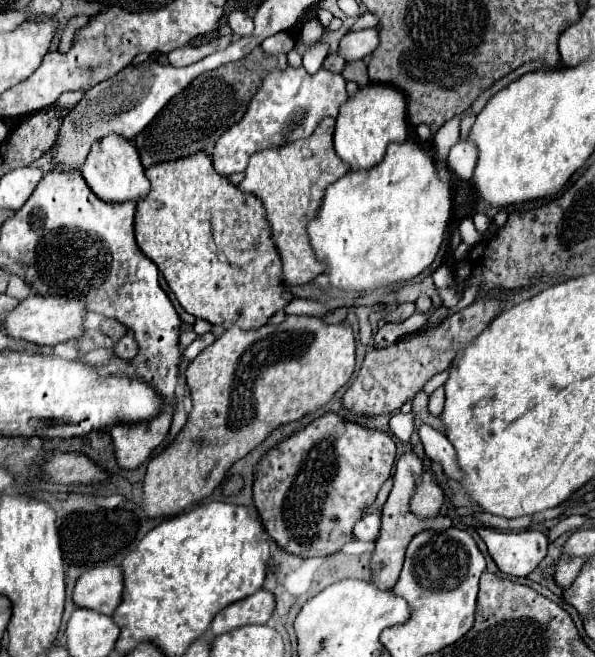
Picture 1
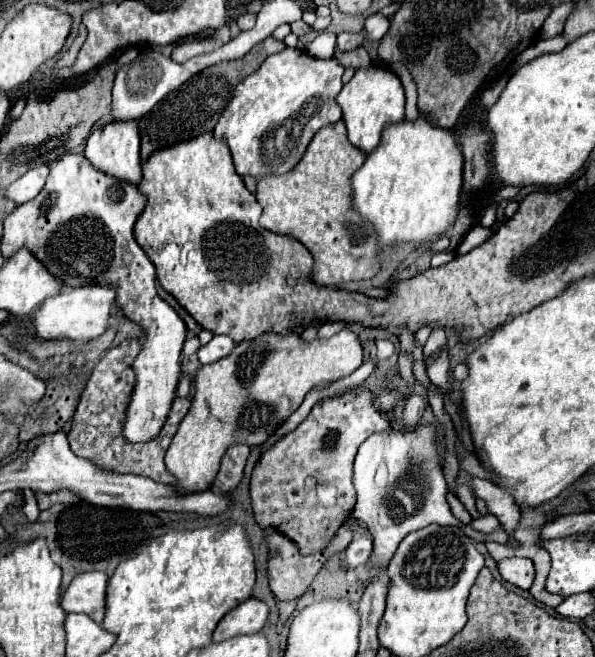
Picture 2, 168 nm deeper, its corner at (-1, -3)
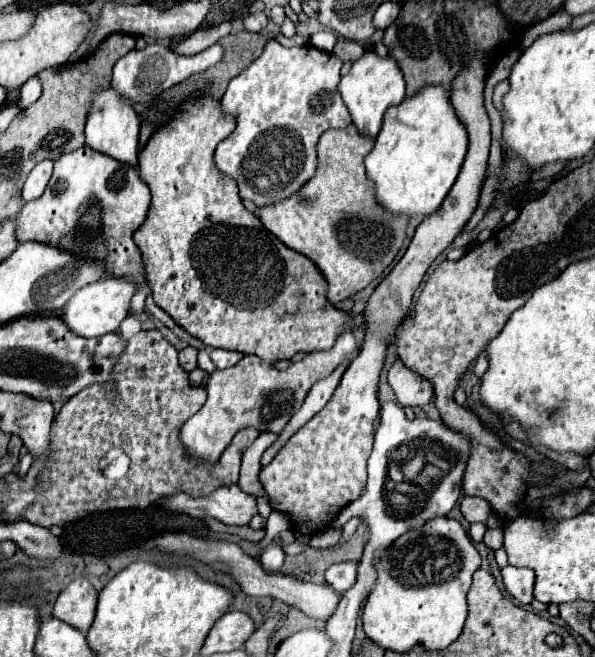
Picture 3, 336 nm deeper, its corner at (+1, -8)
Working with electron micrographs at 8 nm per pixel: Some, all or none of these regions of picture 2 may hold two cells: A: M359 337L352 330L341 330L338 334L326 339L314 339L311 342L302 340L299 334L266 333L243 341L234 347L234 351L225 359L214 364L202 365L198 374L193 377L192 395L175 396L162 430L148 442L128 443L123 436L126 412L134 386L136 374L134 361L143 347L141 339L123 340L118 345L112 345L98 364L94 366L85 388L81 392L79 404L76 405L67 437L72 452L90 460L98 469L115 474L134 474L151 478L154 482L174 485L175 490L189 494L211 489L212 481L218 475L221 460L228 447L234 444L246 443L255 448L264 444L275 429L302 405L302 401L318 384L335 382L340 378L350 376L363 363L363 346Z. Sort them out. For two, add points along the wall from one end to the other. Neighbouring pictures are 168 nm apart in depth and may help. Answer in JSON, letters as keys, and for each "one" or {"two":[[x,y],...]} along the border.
{"A":{"two":[[192,395],[191,404],[179,421],[164,455],[165,467],[175,478],[174,485]]}}

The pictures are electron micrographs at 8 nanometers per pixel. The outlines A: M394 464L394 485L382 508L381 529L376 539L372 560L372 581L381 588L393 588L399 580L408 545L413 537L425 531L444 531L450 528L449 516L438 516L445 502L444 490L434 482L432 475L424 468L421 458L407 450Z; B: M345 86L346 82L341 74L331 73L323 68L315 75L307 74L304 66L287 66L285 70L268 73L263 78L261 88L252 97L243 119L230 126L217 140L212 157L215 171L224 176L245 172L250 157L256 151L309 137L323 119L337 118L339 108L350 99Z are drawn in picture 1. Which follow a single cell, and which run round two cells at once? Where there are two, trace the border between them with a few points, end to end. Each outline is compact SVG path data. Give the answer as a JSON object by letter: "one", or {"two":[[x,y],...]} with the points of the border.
{"A":{"two":[[425,469],[412,495],[411,509],[422,517],[437,516]]},"B":"one"}

